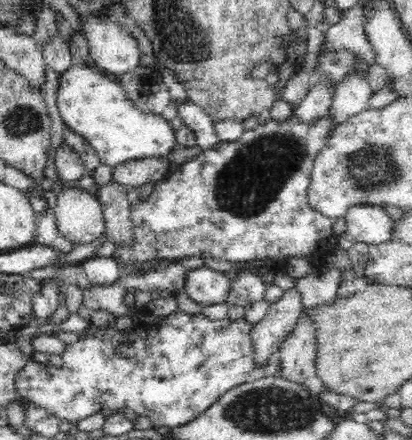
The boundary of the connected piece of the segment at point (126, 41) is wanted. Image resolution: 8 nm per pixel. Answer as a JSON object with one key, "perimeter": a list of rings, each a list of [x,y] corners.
{"perimeter":[[[90,16],[90,18],[81,17],[81,21],[81,32],[88,39],[90,55],[100,72],[122,76],[128,74],[128,72],[132,72],[134,68],[140,65],[138,41],[134,35],[130,34],[130,31],[120,27],[110,17],[104,21],[100,16]]]}

